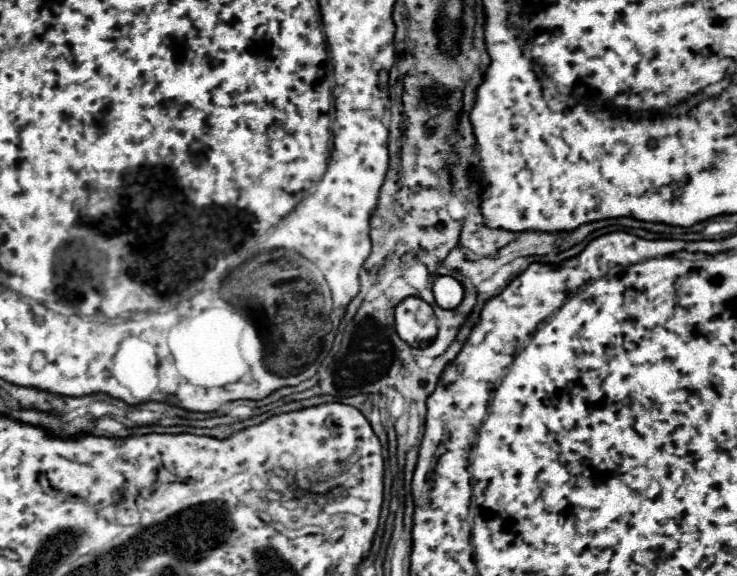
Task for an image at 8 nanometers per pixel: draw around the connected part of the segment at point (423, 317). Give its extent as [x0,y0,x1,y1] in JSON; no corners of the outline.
[396,296,438,346]

